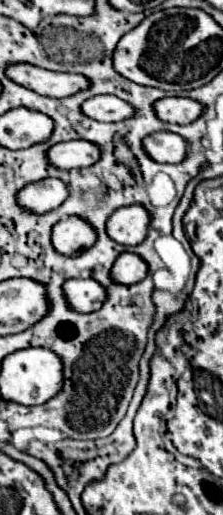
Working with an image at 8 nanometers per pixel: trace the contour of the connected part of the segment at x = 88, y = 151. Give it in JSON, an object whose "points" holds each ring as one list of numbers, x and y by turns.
{"points":[[89,140,61,142,49,148,49,162,61,170,89,168,101,158,101,148]]}

